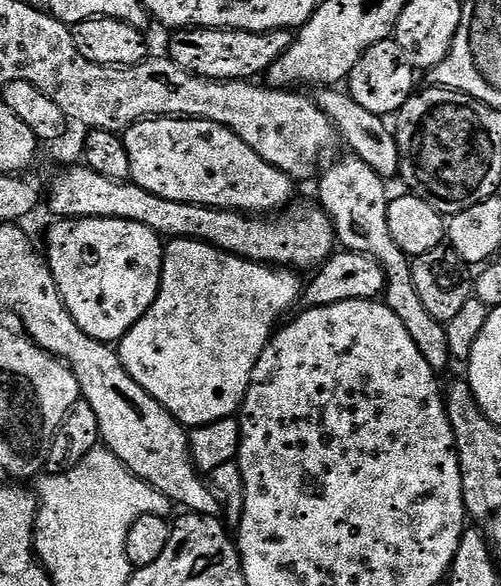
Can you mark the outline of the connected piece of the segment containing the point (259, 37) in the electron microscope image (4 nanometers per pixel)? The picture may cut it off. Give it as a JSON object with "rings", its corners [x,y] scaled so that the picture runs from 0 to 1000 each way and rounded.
{"rings":[[[375,46],[343,56],[335,101],[345,102],[383,130],[415,137],[495,137],[535,125],[539,113],[585,77],[587,56],[577,51],[549,55],[483,55],[469,48]]]}

